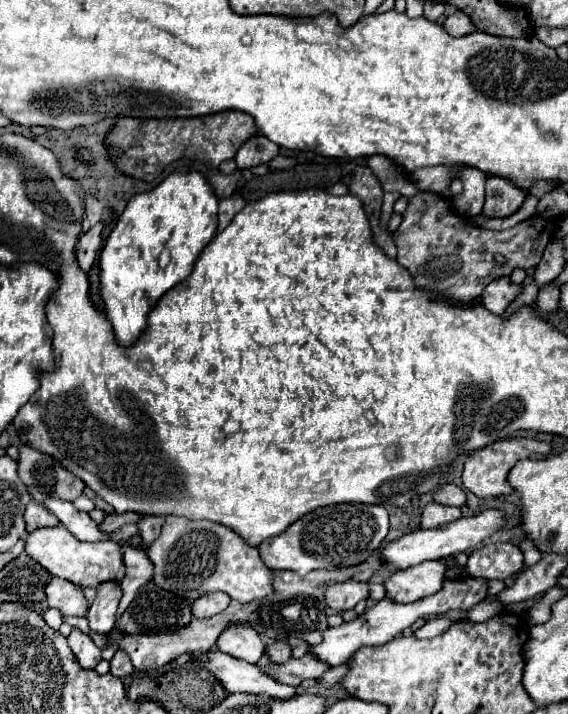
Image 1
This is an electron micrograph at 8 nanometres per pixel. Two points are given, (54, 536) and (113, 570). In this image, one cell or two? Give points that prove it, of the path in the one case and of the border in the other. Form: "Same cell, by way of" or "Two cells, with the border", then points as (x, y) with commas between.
Same cell, by way of (79, 555), (103, 562)

